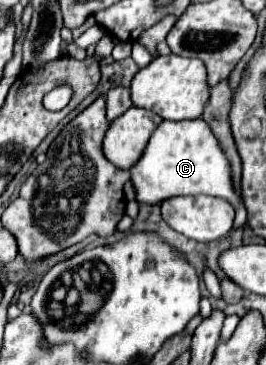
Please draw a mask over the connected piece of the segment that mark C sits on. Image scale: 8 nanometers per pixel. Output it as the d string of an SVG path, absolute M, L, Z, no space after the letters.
M200 118L180 122L162 120L152 132L140 160L130 168L130 182L134 186L138 204L154 206L172 196L220 196L236 206L234 228L242 228L246 224L246 210L234 190L226 154L220 150L220 144L210 126Z

